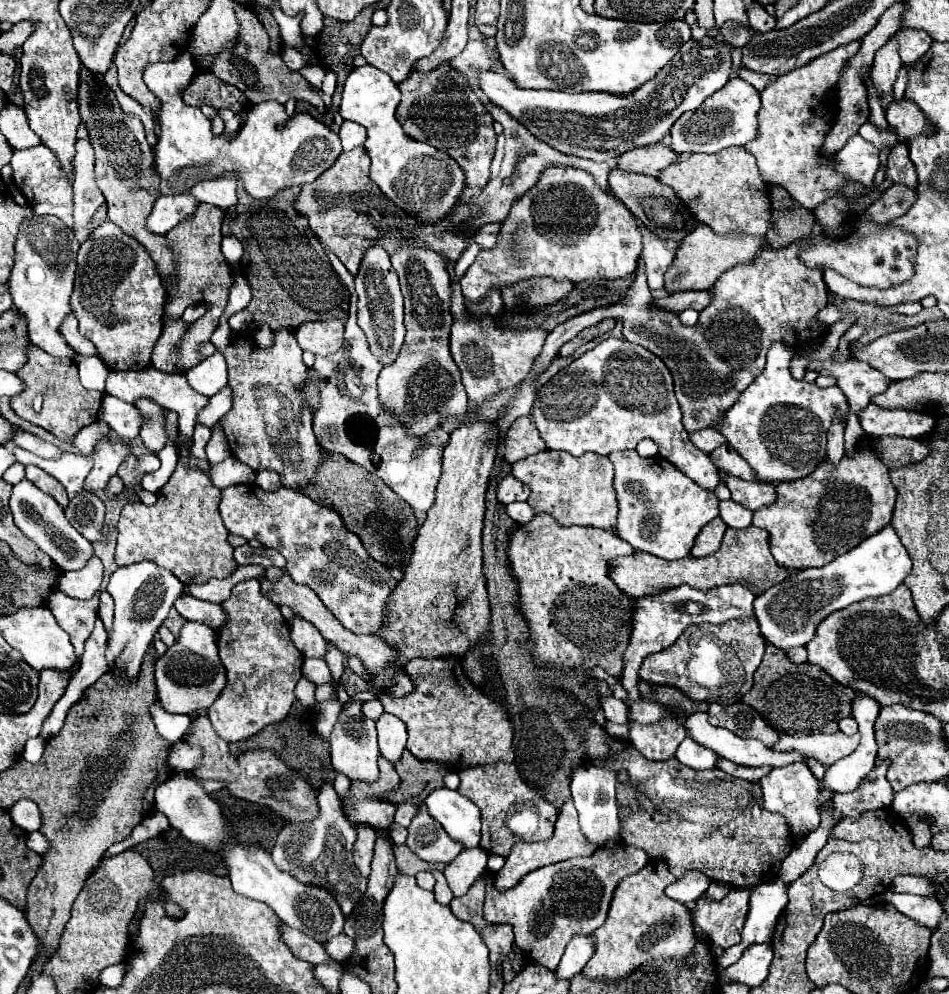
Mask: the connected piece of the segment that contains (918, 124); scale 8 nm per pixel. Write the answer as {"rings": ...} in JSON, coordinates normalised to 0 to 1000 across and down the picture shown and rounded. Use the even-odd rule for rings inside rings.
{"rings":[[[955,100],[948,102],[948,104],[940,102],[936,112],[934,112],[934,120],[944,130],[950,144],[957,144],[961,138],[980,132],[972,112],[963,104],[959,104]]]}

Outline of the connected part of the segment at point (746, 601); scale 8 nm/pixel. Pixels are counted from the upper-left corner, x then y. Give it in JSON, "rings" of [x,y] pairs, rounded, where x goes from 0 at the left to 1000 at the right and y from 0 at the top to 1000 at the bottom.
{"rings":[[[725,589],[704,593],[695,599],[683,599],[672,603],[672,611],[668,615],[668,629],[666,629],[666,641],[664,649],[658,657],[658,667],[660,673],[655,677],[655,691],[660,693],[660,709],[664,711],[668,705],[674,705],[674,695],[672,695],[672,671],[683,661],[685,657],[693,657],[710,649],[710,645],[719,639],[719,635],[727,629],[736,627],[748,627],[748,629],[759,629],[769,623],[790,623],[795,621],[795,597],[790,597],[782,589],[763,589],[763,591],[752,591],[746,595],[736,595],[727,593]]]}

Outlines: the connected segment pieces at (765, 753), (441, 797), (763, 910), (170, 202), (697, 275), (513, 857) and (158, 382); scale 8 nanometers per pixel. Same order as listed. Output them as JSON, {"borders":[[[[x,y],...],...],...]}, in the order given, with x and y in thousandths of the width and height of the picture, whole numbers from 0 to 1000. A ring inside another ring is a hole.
{"borders":[[[[731,717],[731,719],[727,719],[727,721],[723,723],[721,731],[723,731],[723,739],[725,739],[729,745],[736,745],[736,749],[754,756],[759,762],[763,762],[763,764],[767,764],[767,766],[771,766],[771,768],[778,768],[778,770],[788,770],[788,772],[801,772],[801,770],[826,772],[826,770],[837,768],[837,766],[849,768],[849,762],[847,762],[845,758],[841,758],[841,756],[822,758],[822,756],[809,754],[807,749],[803,749],[803,747],[797,745],[797,743],[780,743],[778,739],[773,739],[773,737],[767,735],[767,733],[750,731],[750,729],[746,727],[746,719],[744,719],[744,717]]],[[[459,794],[449,802],[451,818],[468,832],[468,836],[489,854],[506,848],[506,814],[493,802],[474,794]]],[[[822,884],[795,892],[792,902],[790,902],[788,925],[786,925],[784,937],[782,937],[782,947],[778,951],[765,955],[765,959],[754,967],[757,973],[767,973],[767,971],[776,969],[780,965],[782,957],[792,949],[811,947],[818,927],[830,908],[828,896],[830,896],[830,892]]],[[[196,194],[196,196],[169,196],[162,204],[160,214],[154,220],[154,228],[164,234],[173,236],[181,228],[185,228],[192,220],[200,218],[209,208],[209,202]]],[[[736,226],[714,248],[712,261],[702,273],[702,287],[700,291],[704,295],[712,293],[725,293],[736,291],[742,293],[750,289],[761,275],[771,271],[773,267],[790,265],[799,259],[799,253],[807,246],[807,238],[797,236],[780,236],[780,234],[767,234],[767,236],[754,236],[746,226]]],[[[599,806],[596,810],[592,810],[588,826],[586,826],[586,834],[584,840],[577,846],[569,846],[569,848],[544,848],[540,852],[540,858],[533,862],[531,872],[521,880],[521,894],[525,896],[533,896],[542,890],[546,890],[546,886],[554,880],[561,878],[563,874],[588,868],[588,866],[596,866],[596,864],[605,864],[605,862],[615,862],[615,860],[624,860],[628,856],[628,852],[624,852],[615,840],[611,838],[611,830],[609,830],[609,818],[603,810],[603,806]]],[[[154,369],[148,373],[116,373],[114,381],[112,381],[112,395],[120,397],[133,405],[143,405],[148,401],[160,401],[162,405],[166,405],[171,411],[181,411],[188,415],[188,434],[190,440],[202,442],[204,436],[204,424],[209,413],[219,405],[219,399],[207,395],[194,377],[190,375],[171,375],[162,369]]]]}

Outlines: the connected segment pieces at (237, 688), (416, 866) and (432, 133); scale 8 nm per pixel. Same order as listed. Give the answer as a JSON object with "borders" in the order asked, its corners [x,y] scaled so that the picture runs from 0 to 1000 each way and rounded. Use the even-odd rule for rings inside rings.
{"borders":[[[[261,582],[251,587],[244,593],[242,603],[234,607],[238,621],[238,627],[228,633],[230,639],[230,657],[234,663],[234,669],[238,673],[240,687],[226,705],[226,709],[219,713],[219,721],[223,725],[226,735],[236,743],[236,745],[253,745],[270,739],[276,735],[280,729],[297,727],[310,707],[310,691],[314,683],[318,681],[316,673],[320,667],[318,657],[310,653],[310,647],[306,645],[306,631],[303,625],[297,621],[293,609],[289,609],[280,599],[274,595],[274,585],[272,582]]],[[[415,850],[415,860],[417,860],[417,868],[419,868],[419,876],[421,878],[428,878],[428,880],[438,880],[443,876],[451,876],[451,874],[468,874],[470,870],[468,868],[449,868],[445,866],[443,862],[438,862],[428,850],[421,850],[417,852]]],[[[468,63],[453,73],[430,75],[419,90],[424,92],[424,102],[417,110],[417,120],[424,124],[426,134],[472,154],[489,170],[491,186],[508,190],[514,184],[523,134],[518,130],[521,120],[510,110],[506,100],[495,92],[491,77],[483,75],[474,63]]]]}

